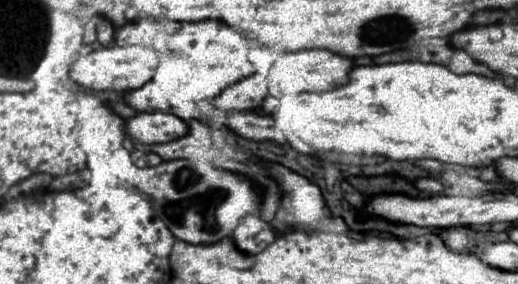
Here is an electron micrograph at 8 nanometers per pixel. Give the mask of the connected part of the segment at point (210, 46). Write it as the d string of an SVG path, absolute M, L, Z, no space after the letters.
M136 18L134 22L128 22L120 26L114 34L114 42L118 46L146 46L154 48L156 54L160 56L160 61L155 70L155 75L149 82L152 82L158 88L158 108L168 102L168 110L179 118L183 119L188 126L208 126L206 123L192 119L189 122L189 115L193 115L193 107L202 107L202 101L210 103L214 96L218 96L226 86L232 86L234 82L240 82L242 78L250 76L254 72L252 64L246 60L250 42L244 34L238 30L226 26L224 22L214 22L214 20L204 20L204 22L186 22L178 28L178 22L160 22L152 18Z

